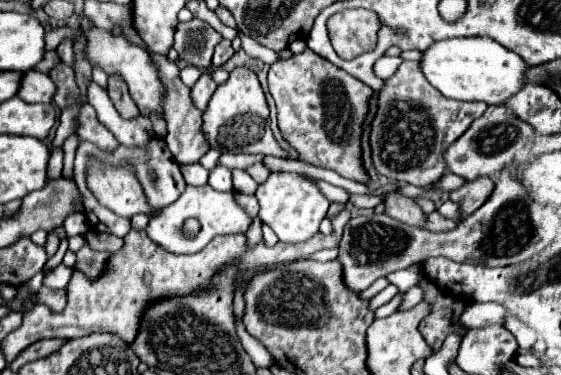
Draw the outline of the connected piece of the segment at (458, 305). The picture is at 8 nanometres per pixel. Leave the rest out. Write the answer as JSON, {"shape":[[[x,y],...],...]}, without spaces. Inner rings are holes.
{"shape":[[[420,279],[418,287],[422,287],[424,301],[430,305],[430,315],[422,319],[418,329],[432,351],[438,353],[448,335],[458,333],[460,337],[464,337],[468,333],[468,327],[460,323],[460,315],[464,313],[466,303],[450,295],[444,297],[444,293],[436,289],[436,285],[432,285],[432,281],[428,279]]]}

